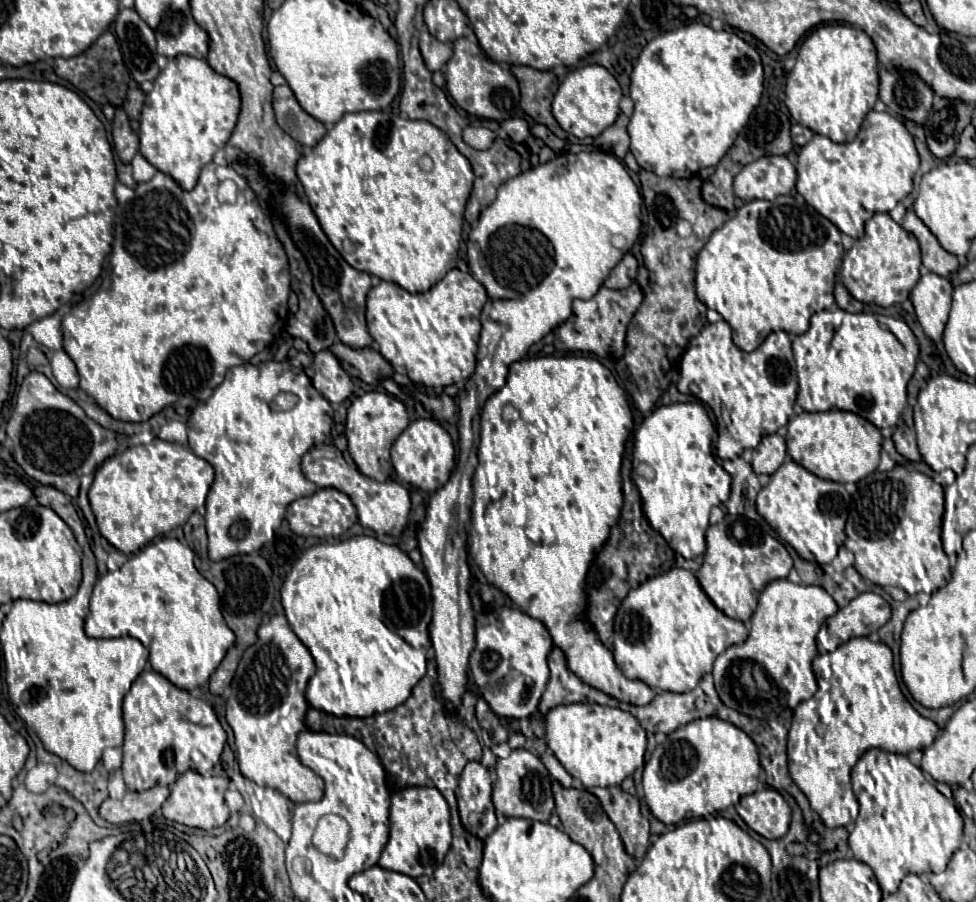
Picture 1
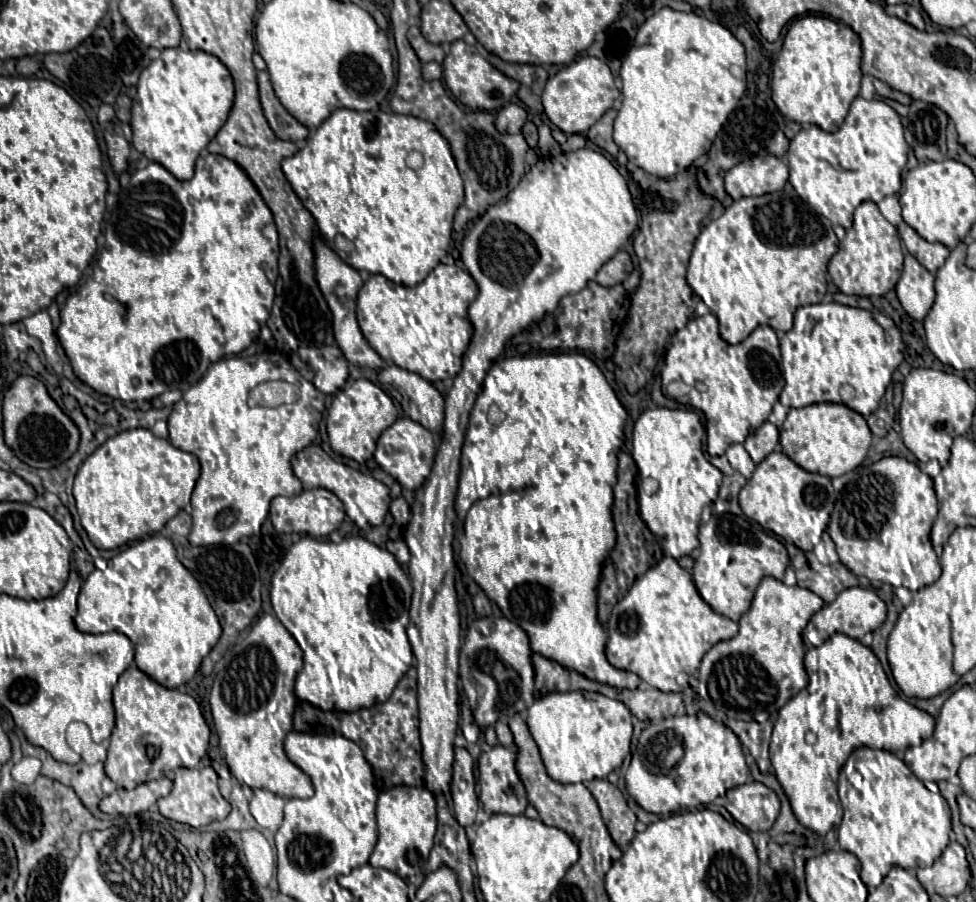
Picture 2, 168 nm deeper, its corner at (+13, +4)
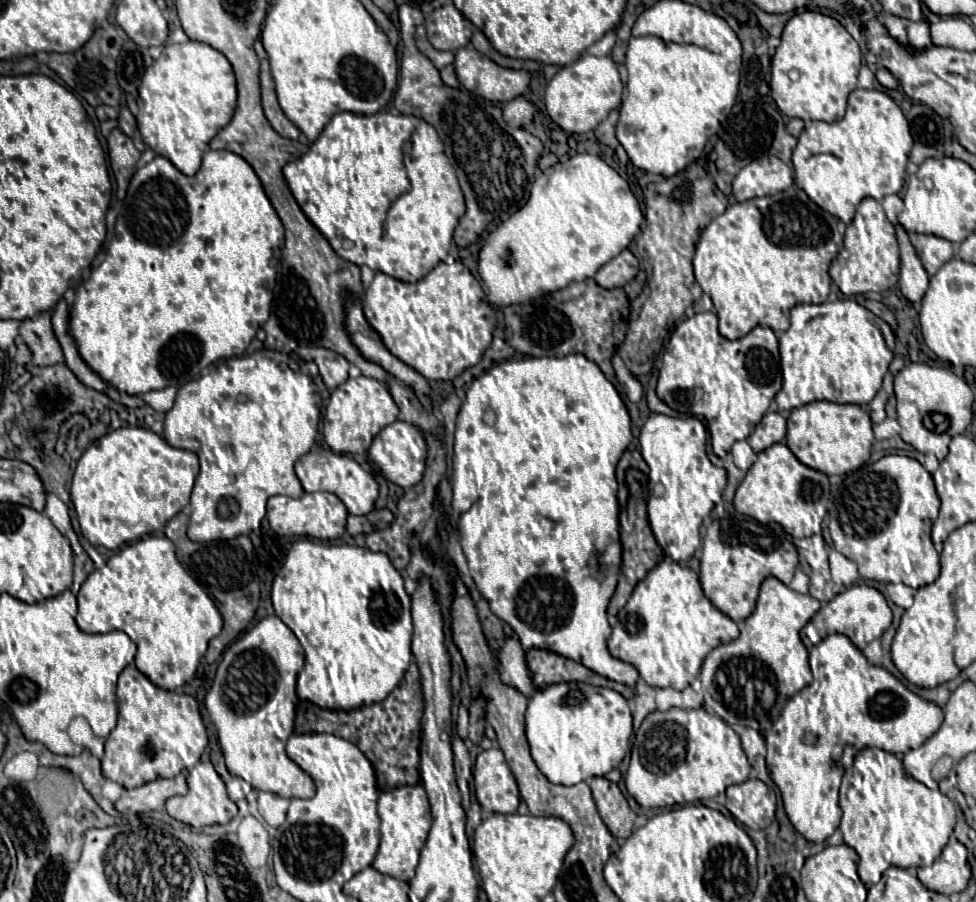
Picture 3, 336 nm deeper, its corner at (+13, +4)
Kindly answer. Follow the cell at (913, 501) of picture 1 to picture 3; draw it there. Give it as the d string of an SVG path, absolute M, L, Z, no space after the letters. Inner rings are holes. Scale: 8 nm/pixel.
M884 456L842 478L830 508L832 546L858 564L862 578L902 582L912 588L932 584L940 574L930 530L940 510L932 474L908 456Z

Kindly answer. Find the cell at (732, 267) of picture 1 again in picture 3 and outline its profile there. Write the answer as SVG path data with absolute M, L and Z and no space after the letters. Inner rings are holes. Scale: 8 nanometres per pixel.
M798 186L778 192L774 196L752 198L736 202L726 212L714 218L696 244L694 274L702 290L712 298L716 314L720 318L720 334L728 340L746 336L754 326L770 326L774 332L788 328L790 308L796 304L822 304L830 294L828 268L838 254L838 246L832 240L830 216L818 204L814 204Z

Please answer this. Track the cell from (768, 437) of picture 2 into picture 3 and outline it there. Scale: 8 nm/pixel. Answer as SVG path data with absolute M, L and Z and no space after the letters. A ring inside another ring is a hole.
M768 412L758 422L754 432L748 436L748 444L752 446L754 452L762 452L772 444L782 442L784 436L786 436L786 418L778 412Z

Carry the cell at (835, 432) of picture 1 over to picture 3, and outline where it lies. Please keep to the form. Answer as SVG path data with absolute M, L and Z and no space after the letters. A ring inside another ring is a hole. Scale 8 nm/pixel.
M810 402L806 406L794 408L788 418L788 448L794 456L824 474L844 474L850 470L858 470L868 458L874 442L872 420L866 410L858 404L834 404L834 402Z

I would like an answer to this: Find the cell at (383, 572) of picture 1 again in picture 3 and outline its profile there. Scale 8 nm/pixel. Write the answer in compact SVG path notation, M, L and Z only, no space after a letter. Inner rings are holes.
M301 538L296 540L287 553L282 568L275 575L272 588L271 600L275 614L279 616L292 630L298 638L304 652L306 652L306 664L302 668L302 672L298 674L298 698L300 700L310 700L314 704L318 704L320 708L331 710L352 710L352 708L360 708L360 706L368 706L374 702L382 702L392 690L394 686L398 686L398 682L402 680L402 676L406 674L410 660L412 660L412 652L410 652L410 638L412 638L412 618L410 618L410 596L404 592L404 580L398 574L398 570L390 564L386 554L380 552L370 552L366 548L360 546L348 546L348 544L332 544L323 543L320 540L313 538Z

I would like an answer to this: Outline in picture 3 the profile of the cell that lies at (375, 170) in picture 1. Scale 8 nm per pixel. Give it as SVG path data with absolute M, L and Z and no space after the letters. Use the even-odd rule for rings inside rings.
M380 110L372 116L360 116L360 114L352 114L352 112L340 112L336 114L330 124L322 130L322 134L318 136L318 140L310 146L310 150L296 162L290 162L284 166L284 178L298 202L298 206L302 208L302 212L306 214L306 218L318 228L318 232L330 242L330 246L336 250L336 254L348 262L354 262L358 266L368 266L374 272L384 272L392 278L404 280L404 282L418 282L420 278L424 278L438 262L442 262L450 250L452 244L452 232L458 226L458 220L462 218L466 206L464 206L464 196L458 184L458 178L454 174L454 168L450 166L446 154L444 154L444 146L434 130L434 126L430 126L428 122L424 122L422 118L404 114L391 114L386 110Z

